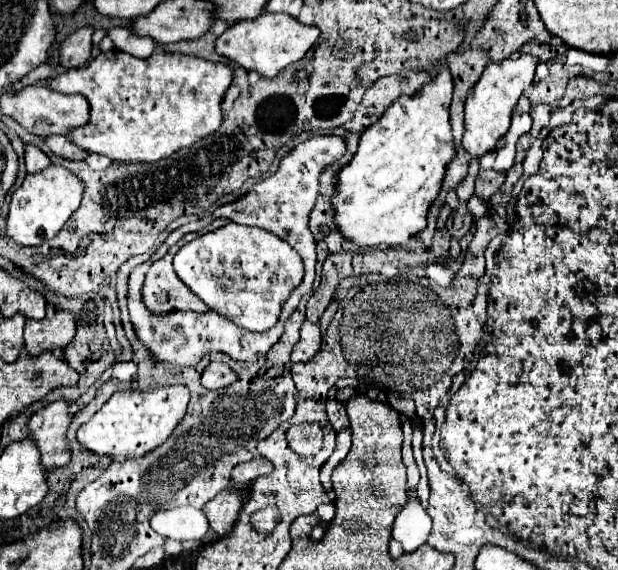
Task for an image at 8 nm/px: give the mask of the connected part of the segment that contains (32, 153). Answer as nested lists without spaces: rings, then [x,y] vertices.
[[[26,144],[24,146],[24,154],[26,154],[26,168],[28,172],[40,172],[50,164],[50,158],[46,152],[42,152],[36,144]]]

